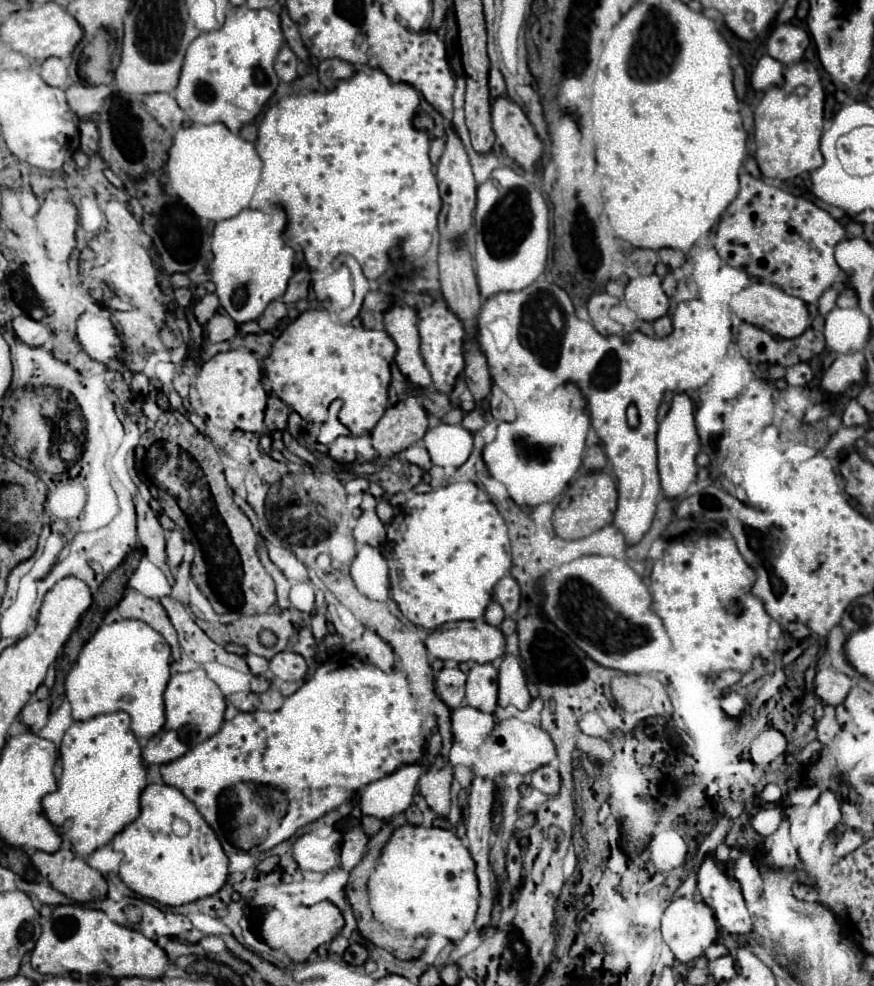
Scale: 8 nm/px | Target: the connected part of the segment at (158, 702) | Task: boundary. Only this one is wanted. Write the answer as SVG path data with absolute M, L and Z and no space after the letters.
M124 619L102 625L84 645L66 677L66 697L72 705L72 717L86 721L100 713L124 711L132 715L130 729L136 737L156 735L164 727L164 689L170 679L170 661L170 645L144 621Z

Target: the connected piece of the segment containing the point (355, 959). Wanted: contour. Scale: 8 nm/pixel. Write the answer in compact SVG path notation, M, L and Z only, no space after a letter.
M352 943L346 953L344 953L344 961L350 965L364 965L364 961L368 959L368 951L364 945L360 943Z

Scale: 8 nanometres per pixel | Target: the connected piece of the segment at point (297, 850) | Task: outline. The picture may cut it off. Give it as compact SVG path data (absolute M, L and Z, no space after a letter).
M334 831L330 837L320 839L316 833L304 833L294 843L294 859L302 871L328 873L338 867L338 853L334 849L336 841L342 839L340 831Z

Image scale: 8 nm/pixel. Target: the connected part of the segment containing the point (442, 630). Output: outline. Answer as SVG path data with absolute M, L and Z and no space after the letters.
M454 621L454 623L444 623L442 627L438 627L436 631L430 631L426 641L424 641L428 655L430 657L438 657L442 661L476 661L476 663L492 663L494 659L502 657L506 653L506 637L504 633L482 621Z

